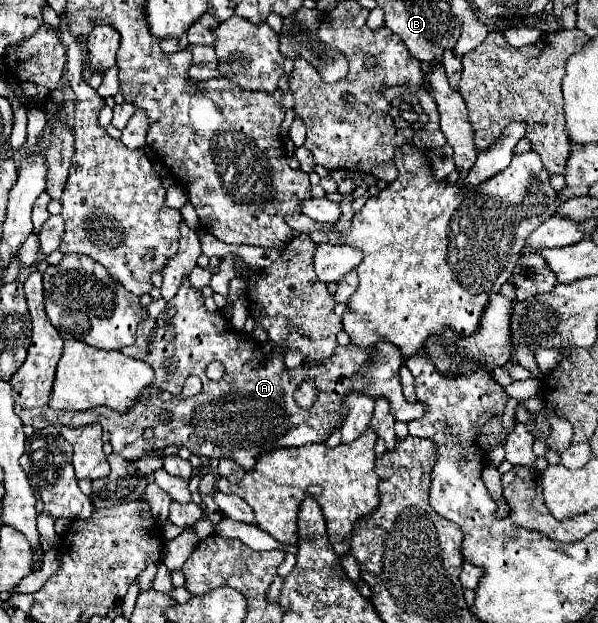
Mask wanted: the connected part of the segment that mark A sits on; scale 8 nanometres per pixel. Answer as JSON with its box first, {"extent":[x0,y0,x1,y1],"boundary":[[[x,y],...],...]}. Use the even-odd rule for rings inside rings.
{"extent":[93,277,425,471],"boundary":[[[185,277],[179,293],[175,295],[175,299],[171,299],[169,303],[175,303],[175,317],[171,319],[167,313],[163,313],[165,323],[171,323],[175,329],[175,339],[173,341],[165,341],[165,327],[155,327],[157,321],[155,319],[143,319],[139,323],[139,331],[137,331],[137,339],[133,345],[123,347],[121,351],[125,355],[133,355],[135,359],[147,361],[153,369],[165,369],[165,363],[173,363],[177,369],[177,375],[197,375],[203,381],[203,391],[191,399],[185,401],[171,401],[171,403],[163,403],[159,399],[155,399],[153,393],[143,395],[141,401],[137,403],[137,407],[127,413],[127,415],[115,415],[109,407],[97,407],[93,409],[93,421],[97,421],[105,431],[109,431],[109,443],[113,452],[121,455],[127,461],[135,461],[139,457],[143,457],[147,451],[155,449],[163,449],[167,445],[177,445],[177,447],[186,447],[193,455],[207,455],[207,457],[227,457],[237,461],[239,467],[243,467],[245,471],[251,471],[255,467],[257,455],[263,455],[263,451],[275,451],[281,447],[301,447],[307,443],[323,443],[327,441],[327,437],[335,431],[341,429],[341,399],[345,399],[345,395],[349,395],[351,391],[357,393],[367,393],[373,399],[387,399],[391,405],[391,413],[397,421],[409,421],[409,419],[417,419],[421,417],[425,411],[425,407],[421,407],[421,403],[407,403],[403,393],[401,393],[401,383],[399,383],[399,367],[403,365],[401,361],[401,351],[397,351],[397,347],[393,347],[391,343],[379,343],[377,345],[377,359],[371,365],[365,365],[365,361],[369,361],[369,351],[361,349],[361,347],[353,347],[353,345],[345,345],[345,347],[337,347],[337,351],[333,353],[333,357],[325,359],[325,363],[317,363],[311,367],[311,371],[305,371],[305,367],[295,367],[295,369],[287,369],[283,363],[283,355],[273,355],[273,353],[265,353],[263,347],[249,335],[237,333],[233,331],[231,323],[217,311],[217,313],[209,313],[205,309],[205,299],[201,295],[199,289],[195,289],[189,279]],[[211,361],[221,361],[225,365],[225,375],[221,381],[209,381],[205,377],[205,367]],[[307,377],[317,377],[317,385],[319,385],[319,399],[311,409],[301,409],[295,399],[293,399],[293,391],[299,387],[299,383]],[[161,409],[171,409],[173,421],[171,423],[159,423],[157,417],[161,413]],[[151,427],[153,429],[153,441],[145,441],[143,439],[143,431]]]}

